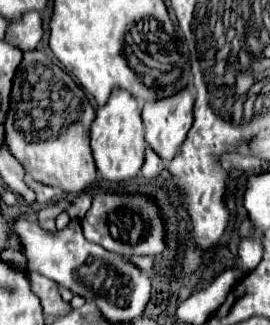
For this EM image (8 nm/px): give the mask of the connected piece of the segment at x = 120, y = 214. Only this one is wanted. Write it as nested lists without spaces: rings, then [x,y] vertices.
[[[96,193],[90,211],[80,221],[82,233],[90,243],[98,243],[120,255],[160,255],[166,249],[166,221],[150,195],[118,195]]]

